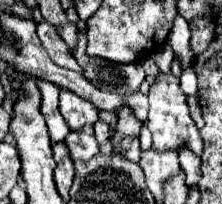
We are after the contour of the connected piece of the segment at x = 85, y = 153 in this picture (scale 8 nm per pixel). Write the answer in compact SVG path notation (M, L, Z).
M90 125L80 131L70 131L70 135L64 139L64 143L70 151L72 161L88 161L96 153L100 153L98 141L94 137L94 129Z

